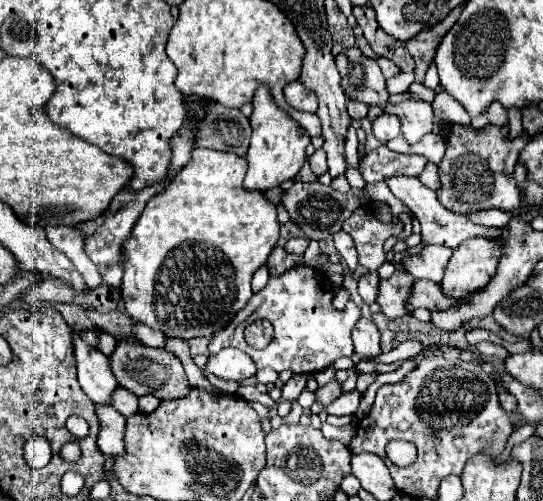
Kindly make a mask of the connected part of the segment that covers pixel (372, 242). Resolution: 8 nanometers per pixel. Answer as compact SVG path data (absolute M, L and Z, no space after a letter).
M362 206L346 220L342 230L354 238L360 266L366 270L378 270L386 262L384 242L390 236L398 236L403 230L403 224L382 224L374 218L374 212L368 206Z

